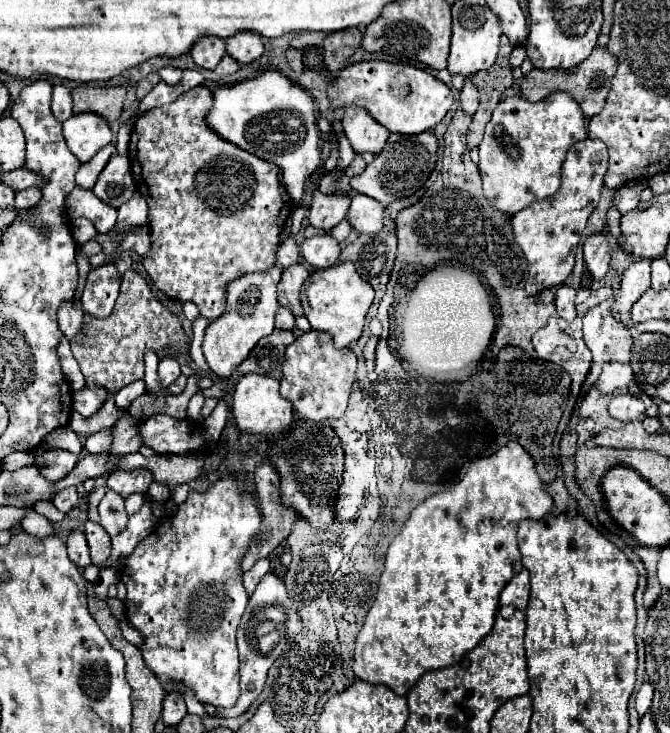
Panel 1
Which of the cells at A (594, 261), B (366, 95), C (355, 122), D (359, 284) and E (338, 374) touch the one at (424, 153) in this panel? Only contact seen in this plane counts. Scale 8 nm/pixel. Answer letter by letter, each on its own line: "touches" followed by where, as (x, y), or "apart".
A: apart
B: touches (409, 133)
C: touches (384, 144)
D: apart
E: apart

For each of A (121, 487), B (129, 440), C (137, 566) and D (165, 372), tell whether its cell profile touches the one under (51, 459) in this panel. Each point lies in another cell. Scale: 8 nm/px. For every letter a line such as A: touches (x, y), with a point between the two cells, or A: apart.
A: apart
B: apart
C: apart
D: apart

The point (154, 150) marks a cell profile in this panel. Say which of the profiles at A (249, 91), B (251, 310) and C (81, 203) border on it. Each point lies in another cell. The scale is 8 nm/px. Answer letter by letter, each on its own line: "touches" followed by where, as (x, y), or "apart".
A: touches (235, 143)
B: touches (232, 282)
C: apart

